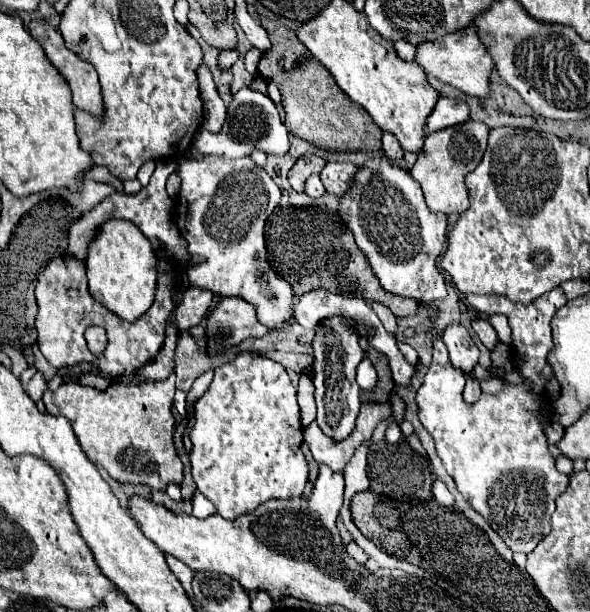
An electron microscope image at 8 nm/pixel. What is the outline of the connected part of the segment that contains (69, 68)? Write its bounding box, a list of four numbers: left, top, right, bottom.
[30,21,104,121]

